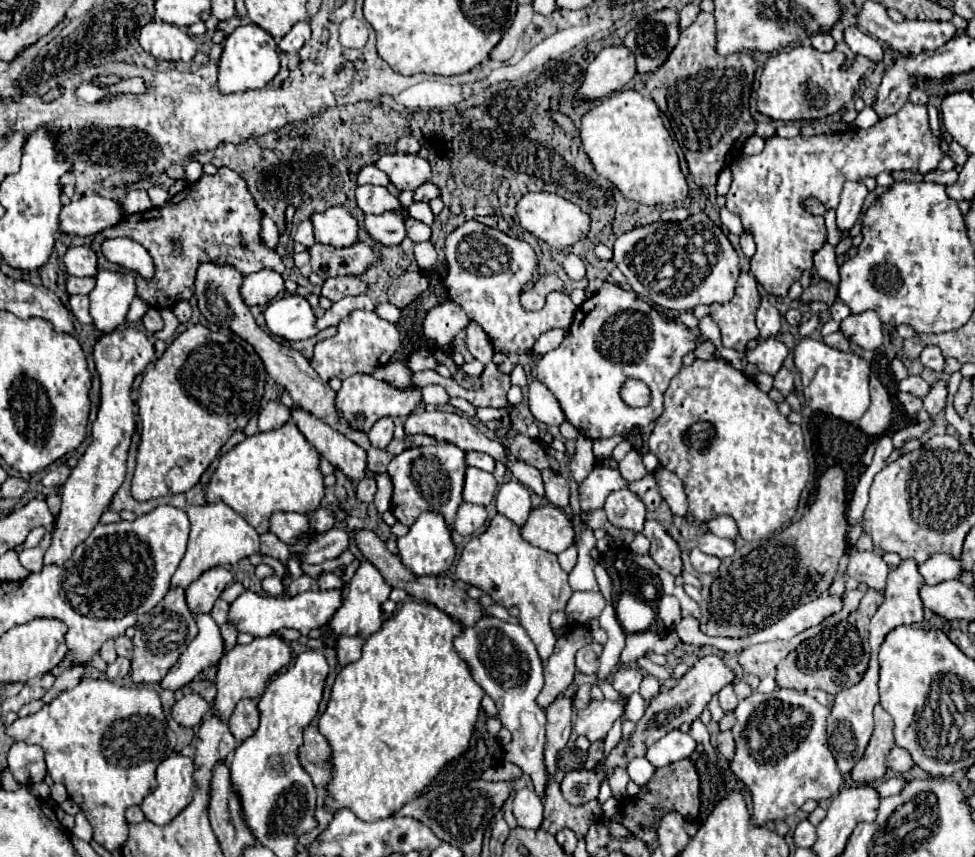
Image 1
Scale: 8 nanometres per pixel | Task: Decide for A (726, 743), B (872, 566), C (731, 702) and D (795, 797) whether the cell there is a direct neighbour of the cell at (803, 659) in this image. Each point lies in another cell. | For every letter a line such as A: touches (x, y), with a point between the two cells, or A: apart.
A: apart
B: touches (876, 589)
C: apart
D: touches (791, 688)

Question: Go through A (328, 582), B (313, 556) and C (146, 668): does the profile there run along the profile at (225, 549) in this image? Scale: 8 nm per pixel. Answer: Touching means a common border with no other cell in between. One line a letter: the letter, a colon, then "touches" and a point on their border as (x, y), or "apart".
A: apart
B: apart
C: touches (180, 586)

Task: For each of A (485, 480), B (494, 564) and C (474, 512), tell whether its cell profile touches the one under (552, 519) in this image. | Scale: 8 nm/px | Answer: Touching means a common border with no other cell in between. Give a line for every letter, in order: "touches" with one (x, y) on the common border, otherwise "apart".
A: apart
B: touches (536, 545)
C: apart

